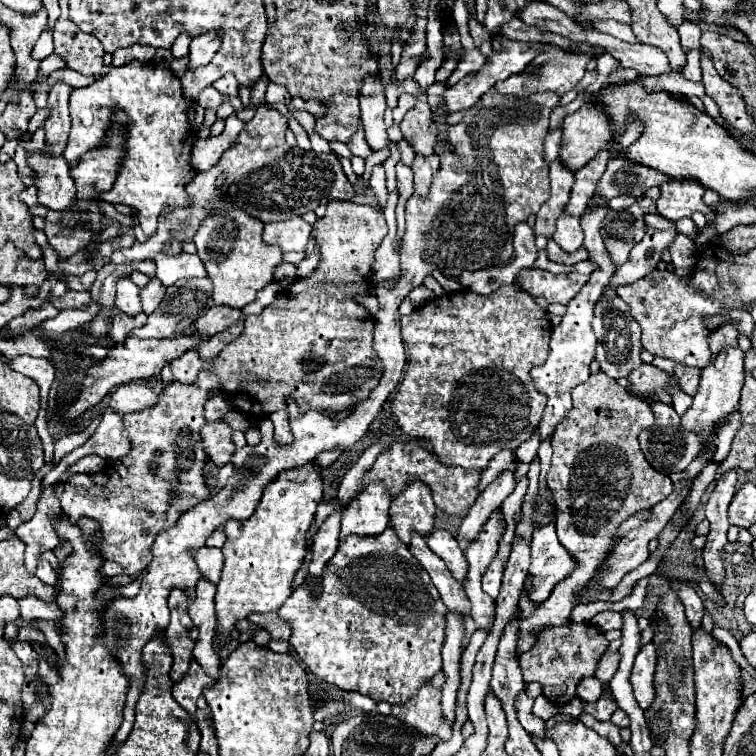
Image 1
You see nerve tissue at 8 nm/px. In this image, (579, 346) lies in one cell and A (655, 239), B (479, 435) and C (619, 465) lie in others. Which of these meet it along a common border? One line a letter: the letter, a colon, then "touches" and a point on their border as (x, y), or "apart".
A: touches (610, 280)
B: touches (534, 384)
C: touches (572, 402)

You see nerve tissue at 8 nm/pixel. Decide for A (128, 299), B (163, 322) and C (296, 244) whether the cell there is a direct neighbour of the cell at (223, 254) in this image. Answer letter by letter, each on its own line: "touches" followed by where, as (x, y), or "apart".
A: apart
B: touches (211, 290)
C: touches (269, 244)

